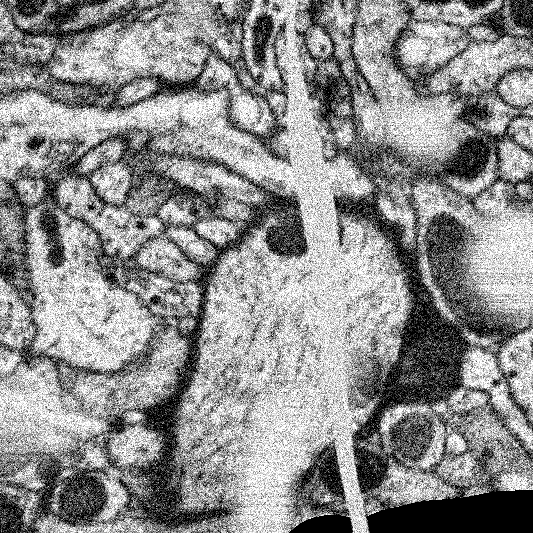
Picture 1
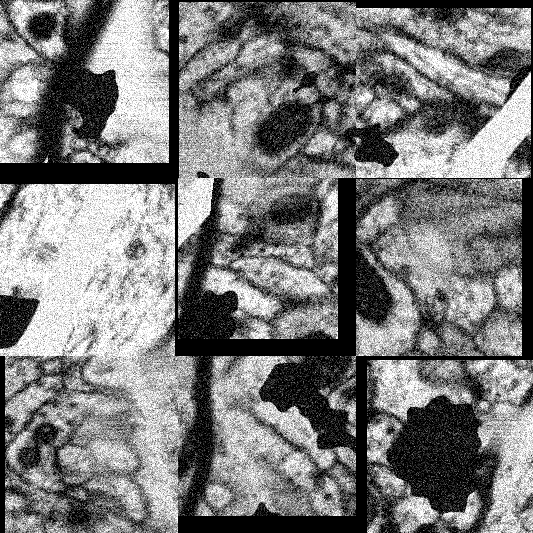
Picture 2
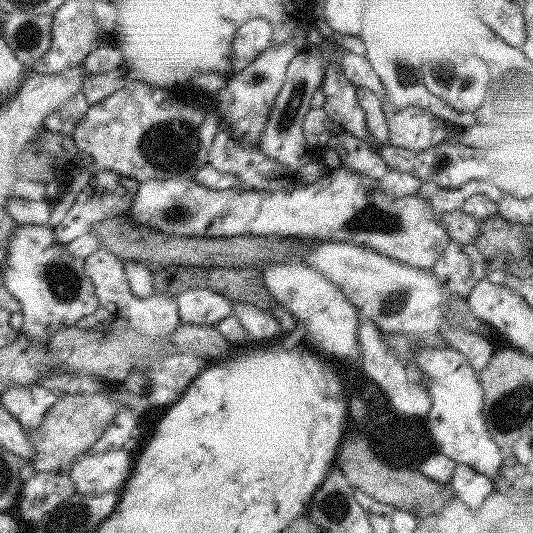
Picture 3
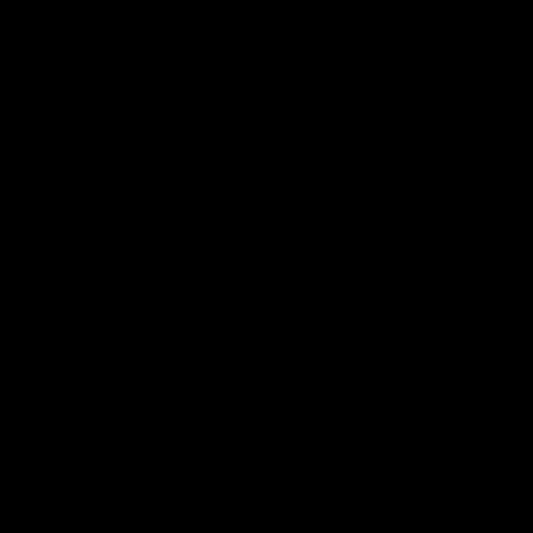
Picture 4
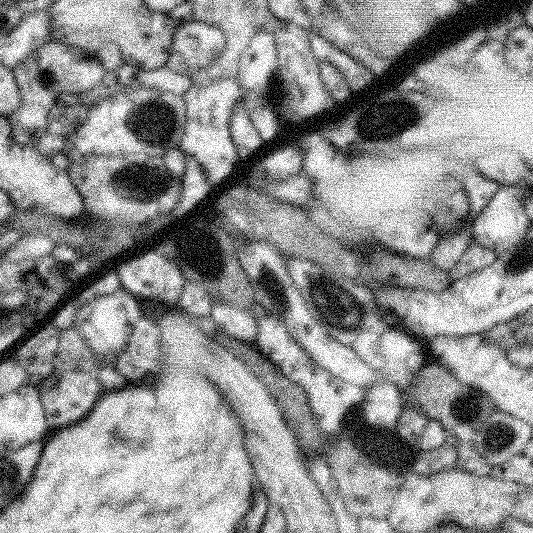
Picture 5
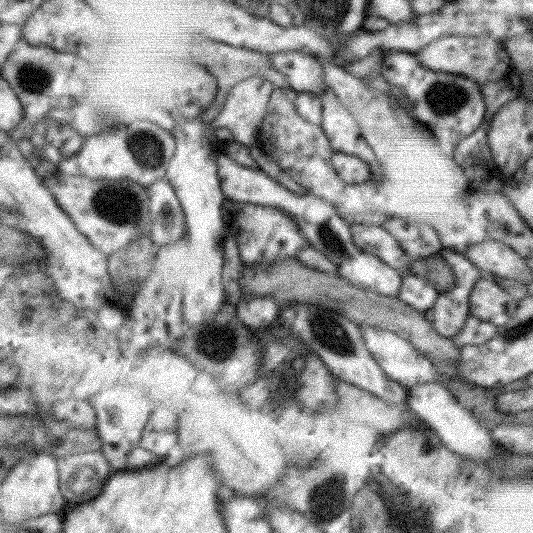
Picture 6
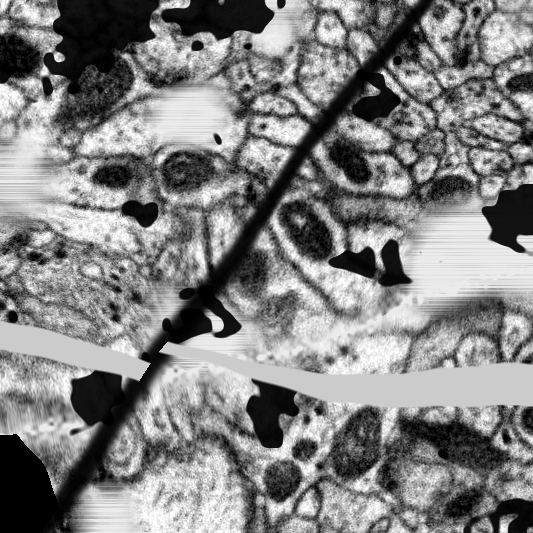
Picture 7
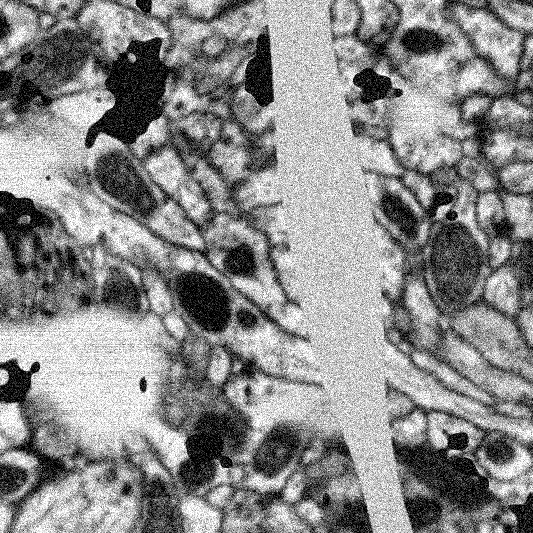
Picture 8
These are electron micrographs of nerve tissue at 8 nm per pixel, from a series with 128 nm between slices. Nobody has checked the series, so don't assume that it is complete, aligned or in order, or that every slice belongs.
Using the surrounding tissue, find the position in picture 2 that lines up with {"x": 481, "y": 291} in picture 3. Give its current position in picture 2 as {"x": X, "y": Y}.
{"x": 235, "y": 268}

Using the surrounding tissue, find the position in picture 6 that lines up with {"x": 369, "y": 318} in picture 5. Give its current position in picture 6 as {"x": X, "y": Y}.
{"x": 377, "y": 359}

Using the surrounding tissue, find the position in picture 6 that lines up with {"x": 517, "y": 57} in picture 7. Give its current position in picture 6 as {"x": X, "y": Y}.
{"x": 529, "y": 167}

